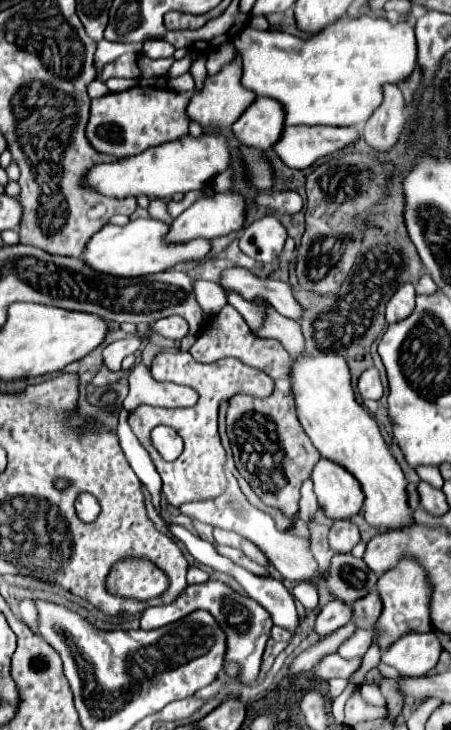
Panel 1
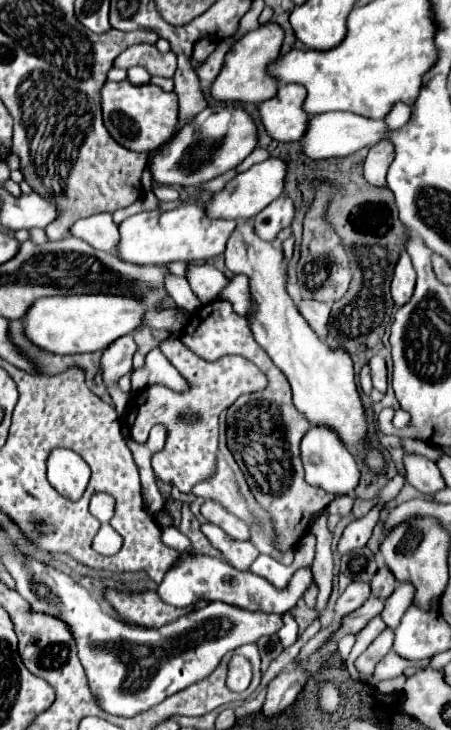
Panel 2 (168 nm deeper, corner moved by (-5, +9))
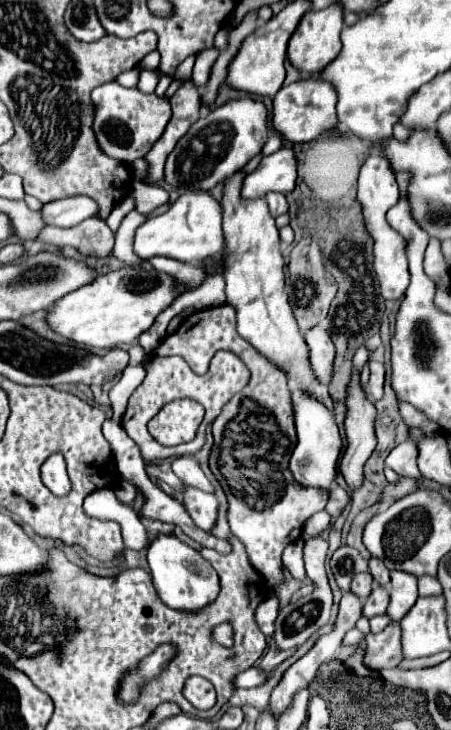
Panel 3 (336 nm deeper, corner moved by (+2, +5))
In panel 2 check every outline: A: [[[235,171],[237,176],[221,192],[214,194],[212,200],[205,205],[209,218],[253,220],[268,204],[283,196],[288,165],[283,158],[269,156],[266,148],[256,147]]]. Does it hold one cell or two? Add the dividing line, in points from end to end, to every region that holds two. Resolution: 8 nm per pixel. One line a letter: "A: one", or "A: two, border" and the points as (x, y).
A: two, border (269, 156), (264, 161), (254, 163), (249, 168), (238, 173)

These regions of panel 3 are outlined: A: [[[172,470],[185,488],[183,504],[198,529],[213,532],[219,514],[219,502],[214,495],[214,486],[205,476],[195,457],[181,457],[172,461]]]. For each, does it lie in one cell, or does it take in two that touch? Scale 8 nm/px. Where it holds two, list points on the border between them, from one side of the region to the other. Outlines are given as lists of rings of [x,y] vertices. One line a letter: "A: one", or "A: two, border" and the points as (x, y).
A: two, border (185, 487), (189, 486), (213, 494)

